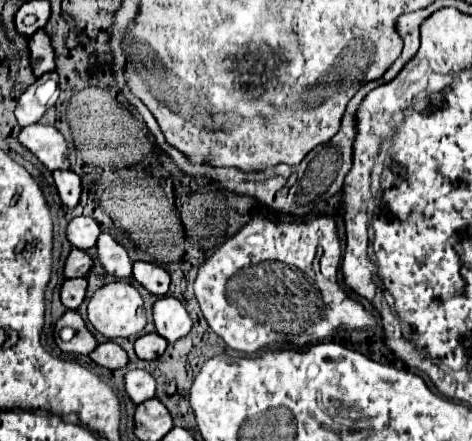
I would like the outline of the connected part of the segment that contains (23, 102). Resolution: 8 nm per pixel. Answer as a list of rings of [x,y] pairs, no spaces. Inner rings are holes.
[[[32,84],[18,100],[18,106],[16,106],[16,120],[18,124],[24,128],[24,126],[30,126],[34,122],[40,122],[40,118],[46,114],[48,106],[42,106],[36,102],[36,88],[38,84]]]

